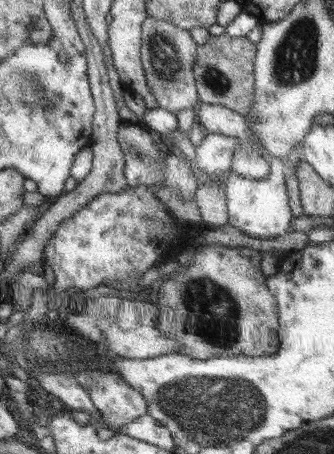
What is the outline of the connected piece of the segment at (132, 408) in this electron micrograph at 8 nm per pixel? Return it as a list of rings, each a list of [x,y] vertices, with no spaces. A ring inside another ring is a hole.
[[[95,370],[78,374],[73,371],[73,374],[90,395],[109,429],[122,431],[127,424],[147,414],[149,405],[146,397],[130,387],[121,376]]]

